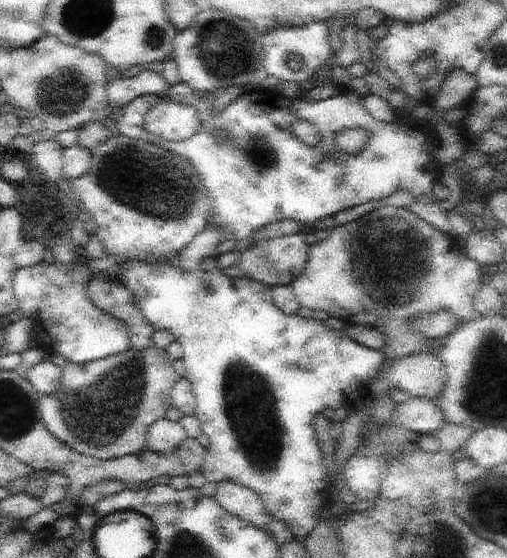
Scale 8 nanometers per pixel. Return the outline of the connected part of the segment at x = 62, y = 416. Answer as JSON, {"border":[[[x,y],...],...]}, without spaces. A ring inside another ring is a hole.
{"border":[[[154,343],[146,349],[130,345],[128,351],[108,358],[94,360],[86,365],[70,362],[62,370],[60,387],[54,393],[40,394],[40,415],[46,429],[66,443],[73,451],[102,460],[120,459],[126,455],[146,448],[146,437],[150,427],[166,417],[172,401],[172,389],[181,377],[172,365],[172,357],[165,350],[158,349]]]}

